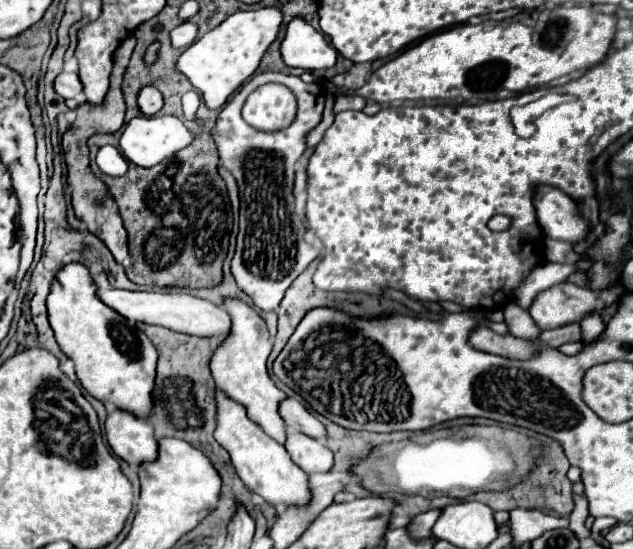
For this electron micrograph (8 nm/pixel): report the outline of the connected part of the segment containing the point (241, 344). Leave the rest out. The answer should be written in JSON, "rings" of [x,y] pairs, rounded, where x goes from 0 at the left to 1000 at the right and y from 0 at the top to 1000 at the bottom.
{"rings":[[[359,543],[352,550],[352,557],[365,576],[365,601],[349,619],[349,627],[340,634],[340,641],[330,656],[336,692],[346,710],[352,710],[355,718],[362,718],[362,725],[371,725],[371,732],[378,732],[390,743],[390,758],[400,769],[406,769],[419,783],[419,791],[425,791],[431,801],[447,809],[450,776],[447,776],[447,765],[441,761],[438,747],[441,747],[441,732],[453,721],[447,710],[441,710],[434,703],[434,696],[425,689],[425,678],[422,678],[422,648],[428,641],[422,590],[384,546]]]}

